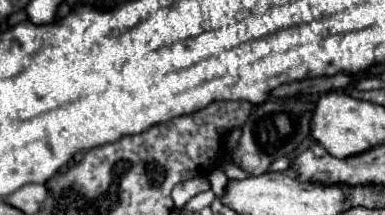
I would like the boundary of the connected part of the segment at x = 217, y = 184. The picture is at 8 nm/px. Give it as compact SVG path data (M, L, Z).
M215 169L211 175L209 175L209 183L211 183L211 189L215 191L217 197L223 197L225 195L225 185L227 185L227 175L221 171L221 169Z

